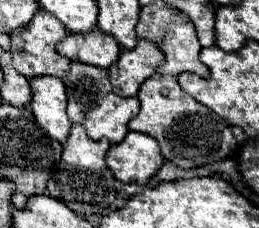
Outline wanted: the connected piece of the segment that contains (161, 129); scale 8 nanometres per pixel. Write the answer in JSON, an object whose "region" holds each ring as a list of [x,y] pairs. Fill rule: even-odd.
{"region":[[[151,76],[149,80],[145,80],[145,84],[141,84],[137,98],[141,102],[141,110],[129,122],[129,128],[153,136],[159,142],[165,160],[181,168],[197,168],[203,164],[225,160],[233,154],[231,126],[225,124],[213,110],[183,92],[173,76]],[[223,138],[227,138],[227,142],[223,142]]]}

